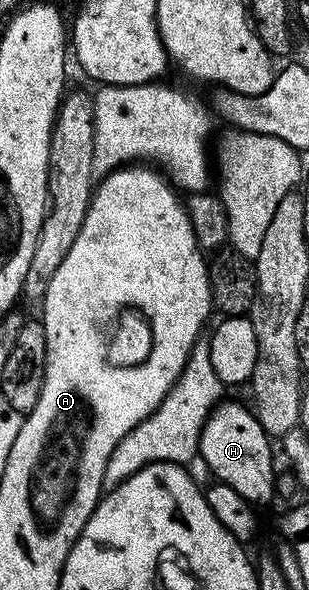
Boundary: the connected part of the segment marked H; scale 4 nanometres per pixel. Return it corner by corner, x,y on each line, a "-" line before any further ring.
228,400
214,406
201,430
199,458
209,465
216,481
226,482
251,504
257,504
260,498
273,498
275,494
273,450
269,447
271,435
265,431
263,424
259,424
256,413
245,406

